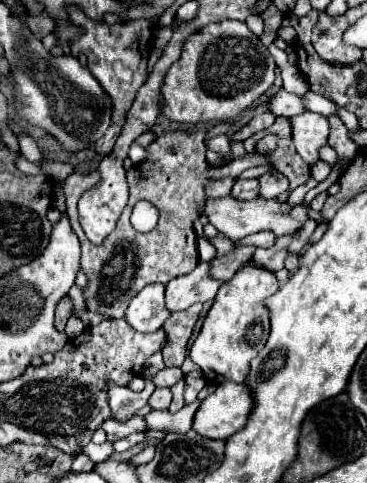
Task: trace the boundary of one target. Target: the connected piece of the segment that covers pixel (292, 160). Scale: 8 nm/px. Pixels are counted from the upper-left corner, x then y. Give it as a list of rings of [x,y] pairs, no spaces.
[[[278,117],[276,123],[256,135],[252,135],[250,139],[244,141],[244,147],[248,153],[254,153],[254,145],[256,141],[260,141],[264,135],[268,133],[278,133],[280,135],[280,143],[276,147],[276,151],[270,155],[274,161],[274,169],[280,171],[282,175],[288,177],[290,181],[290,191],[302,183],[306,183],[306,179],[310,177],[310,165],[306,165],[302,161],[302,157],[294,151],[294,143],[290,139],[290,119],[288,117]]]

